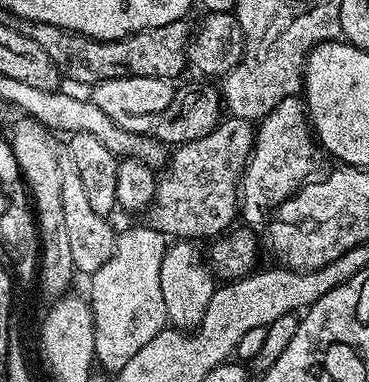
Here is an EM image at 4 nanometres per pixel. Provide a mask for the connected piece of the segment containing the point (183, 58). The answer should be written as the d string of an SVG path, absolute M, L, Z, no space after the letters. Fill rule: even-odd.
M183 18L168 22L168 26L149 28L119 40L93 40L60 26L33 24L30 20L21 21L20 31L40 45L40 50L52 58L65 79L67 76L78 84L93 86L116 78L160 78L174 82L188 68L188 49L192 35L192 24L188 21Z

